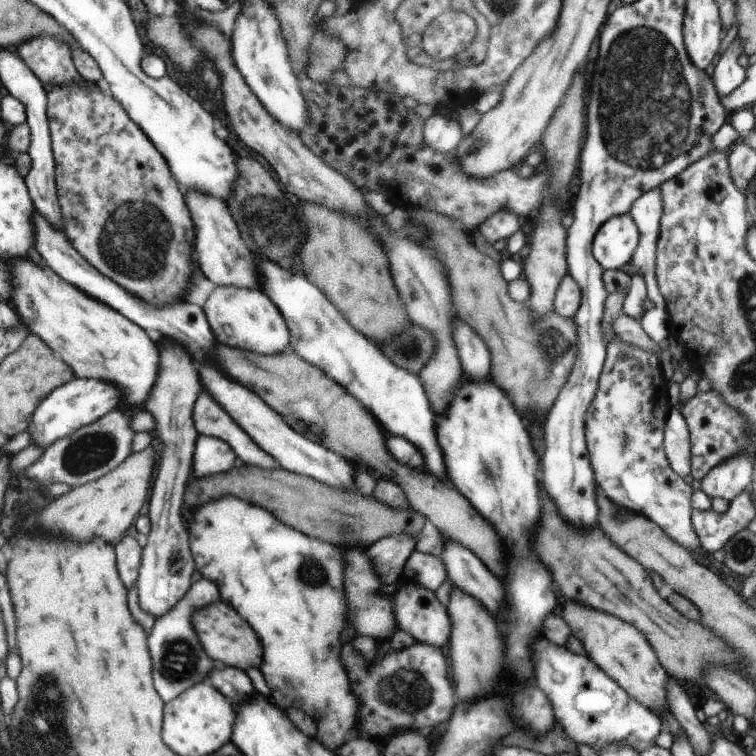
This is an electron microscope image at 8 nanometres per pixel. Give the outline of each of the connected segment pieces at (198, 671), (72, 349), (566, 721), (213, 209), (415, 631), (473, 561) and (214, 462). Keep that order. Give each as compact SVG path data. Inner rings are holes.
M200 578L190 585L174 608L154 619L147 640L151 640L151 656L155 656L155 688L159 688L159 696L163 696L163 700L173 700L186 688L197 682L206 681L206 678L213 674L213 660L207 656L199 642L194 625L191 624L191 616L194 615L195 610L207 606L209 602L219 600L218 590L219 588L211 580Z
M29 256L15 260L13 280L17 288L13 294L15 298L11 296L11 304L30 332L47 340L59 357L73 368L76 376L113 382L121 390L125 404L141 408L157 378L159 364L157 348L145 332L113 307L73 288L51 268L37 266Z
M543 640L543 648L539 648L539 682L535 684L555 700L554 720L559 720L563 734L576 747L589 746L599 754L609 744L628 744L641 754L655 746L655 738L663 726L658 715L619 688L587 658Z
M187 192L187 208L191 208L191 216L195 216L194 256L199 270L216 285L259 289L257 262L251 256L252 252L243 246L237 226L231 220L225 204L223 200L215 200L211 196Z
M400 579L395 592L389 597L393 604L393 616L397 630L407 632L416 642L423 642L435 648L443 646L450 638L449 614L446 613L446 608L438 601L434 592Z
M446 540L438 559L443 563L446 578L453 587L475 598L483 608L497 612L503 600L501 584L467 548Z
M199 436L199 440L195 440L195 472L193 472L193 476L225 472L233 466L233 460L235 460L235 454L223 440Z

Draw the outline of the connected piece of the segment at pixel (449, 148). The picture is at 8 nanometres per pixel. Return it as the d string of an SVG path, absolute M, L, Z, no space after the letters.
M431 115L421 127L421 139L435 152L453 152L462 137L458 121L447 115Z

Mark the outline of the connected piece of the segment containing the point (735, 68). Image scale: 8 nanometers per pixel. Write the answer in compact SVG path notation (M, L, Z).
M731 35L729 40L724 42L719 60L717 60L711 74L718 96L731 94L743 82L745 69L737 62L737 56L741 52L739 40L736 39L736 36Z

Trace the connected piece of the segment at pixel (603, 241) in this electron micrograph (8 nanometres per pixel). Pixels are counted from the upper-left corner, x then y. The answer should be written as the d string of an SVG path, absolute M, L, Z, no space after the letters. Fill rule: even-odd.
M625 213L611 216L595 232L591 254L602 270L617 270L630 264L635 246L638 246L637 240L641 239L641 233L637 232L635 225L634 220Z

